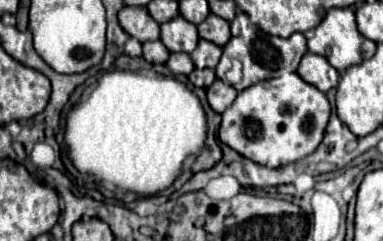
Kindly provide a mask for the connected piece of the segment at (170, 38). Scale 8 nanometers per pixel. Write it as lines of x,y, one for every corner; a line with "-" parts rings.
177,16
165,24
161,24
161,42
169,52
193,52
199,36
197,26
187,22
183,16

